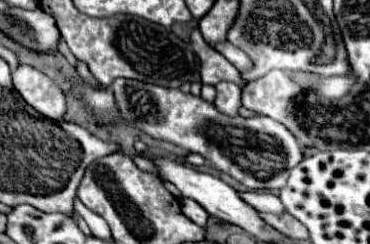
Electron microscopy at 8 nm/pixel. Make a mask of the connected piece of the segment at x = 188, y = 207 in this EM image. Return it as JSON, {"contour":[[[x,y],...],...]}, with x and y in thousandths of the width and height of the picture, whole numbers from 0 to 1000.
{"contour":[[[492,811],[486,836],[492,836],[492,869],[497,869],[524,918],[535,918],[535,926],[557,926],[557,910],[562,910],[562,869],[557,869],[530,820]]]}

